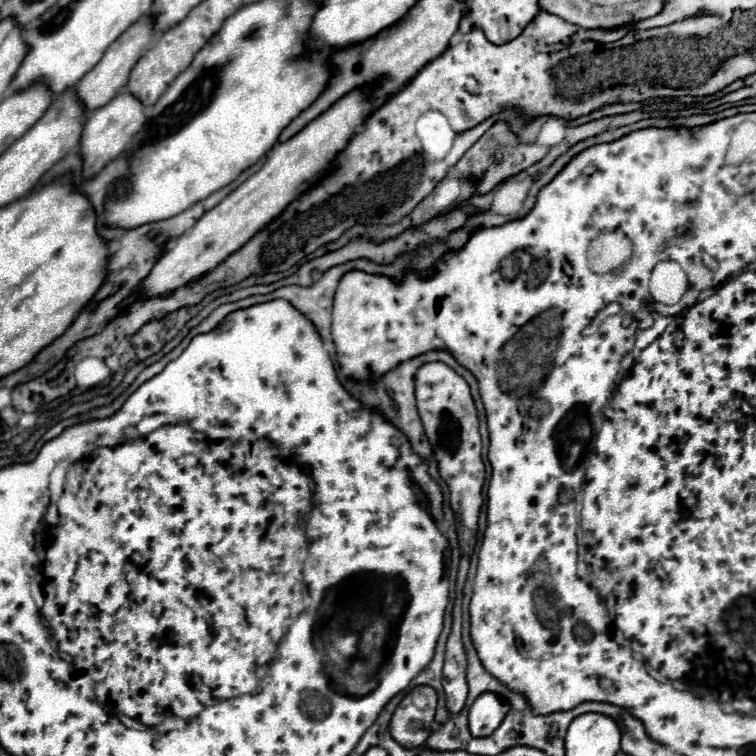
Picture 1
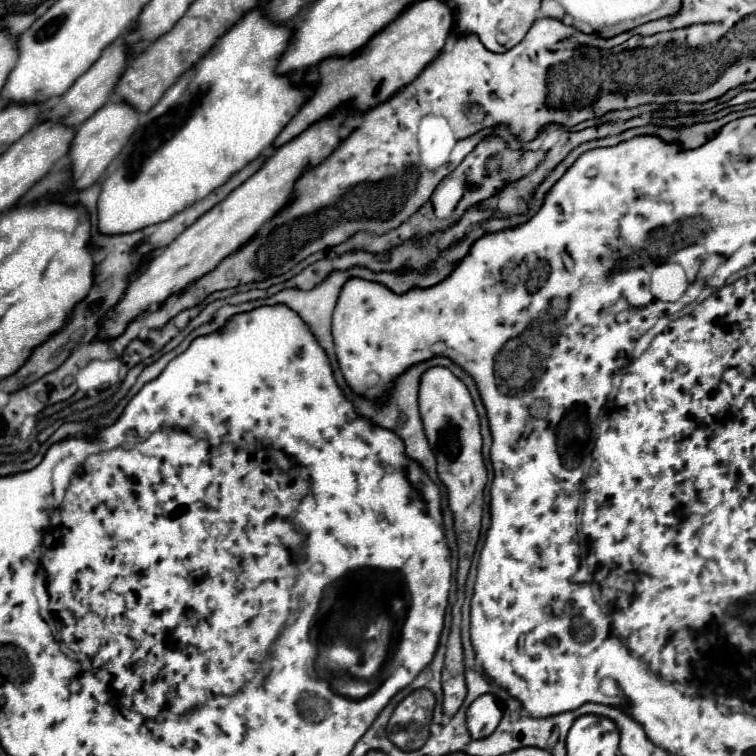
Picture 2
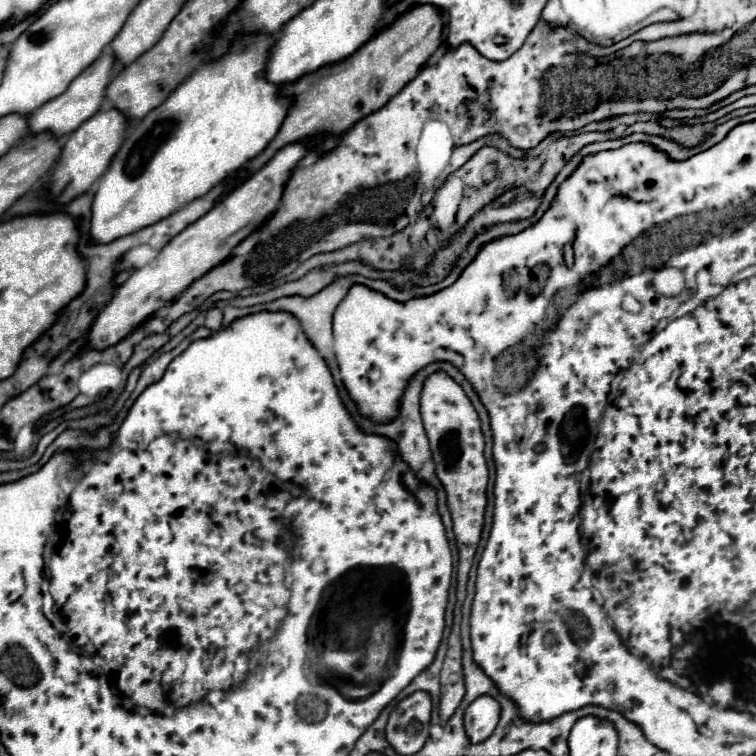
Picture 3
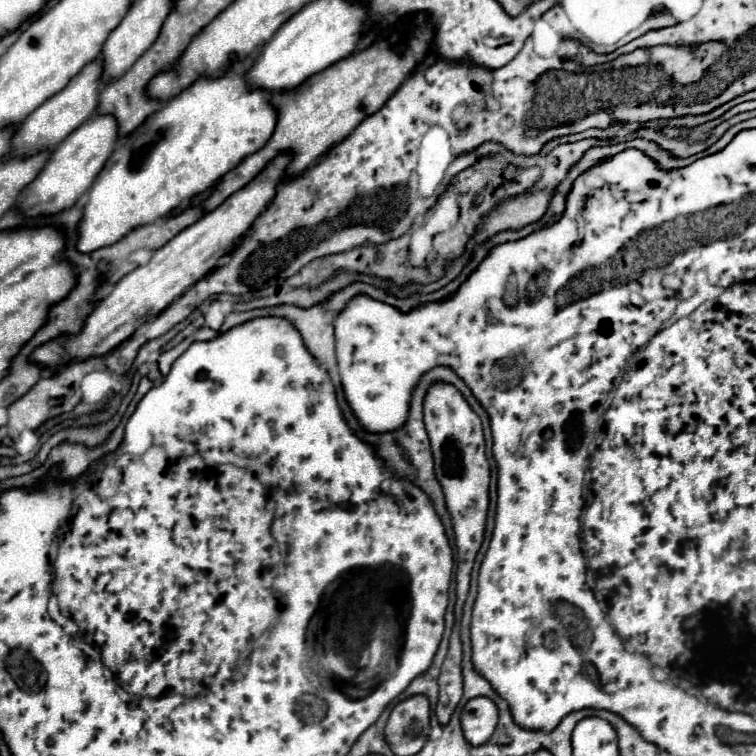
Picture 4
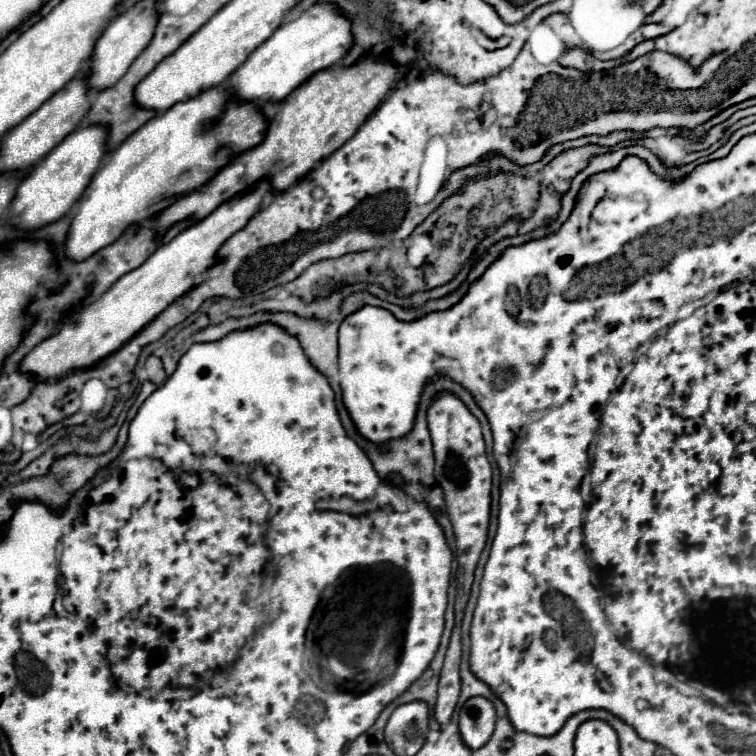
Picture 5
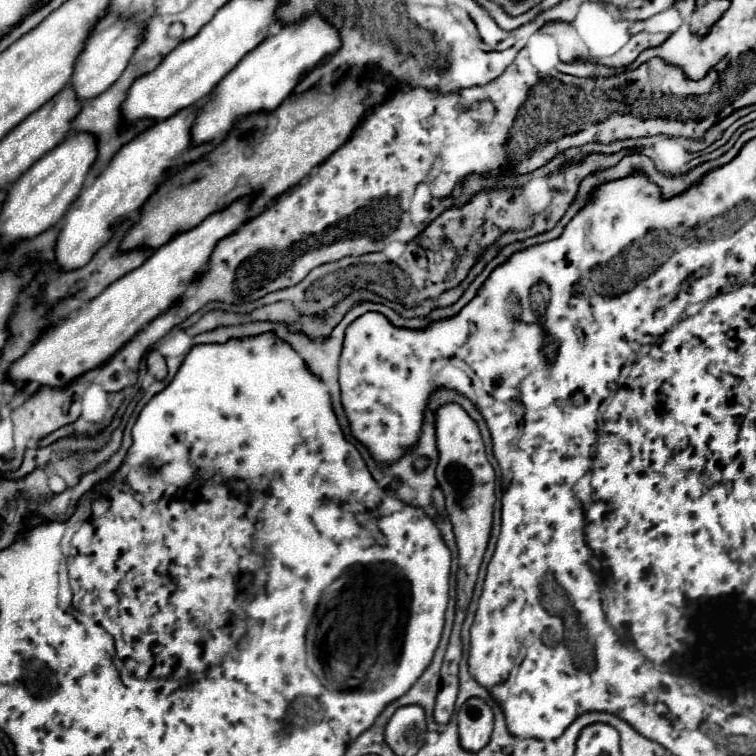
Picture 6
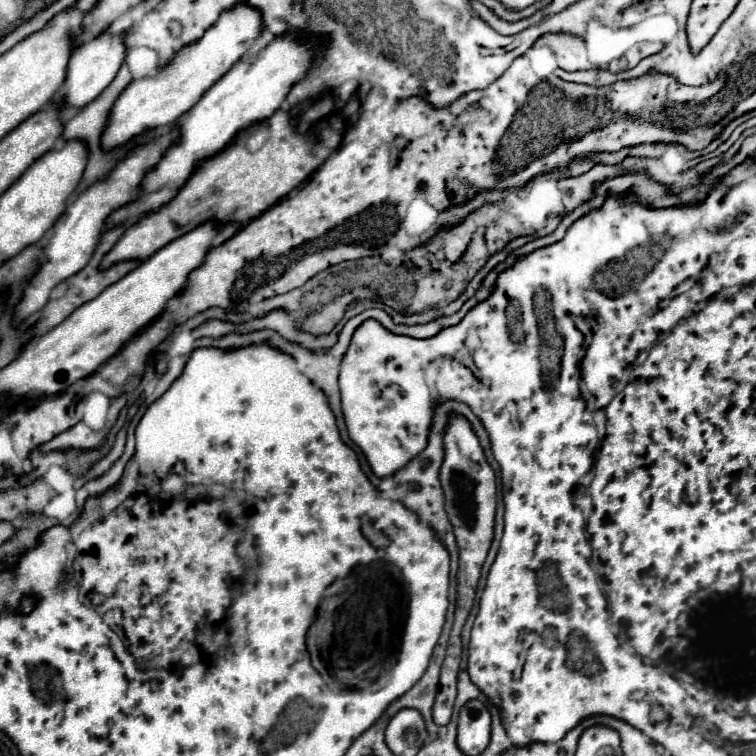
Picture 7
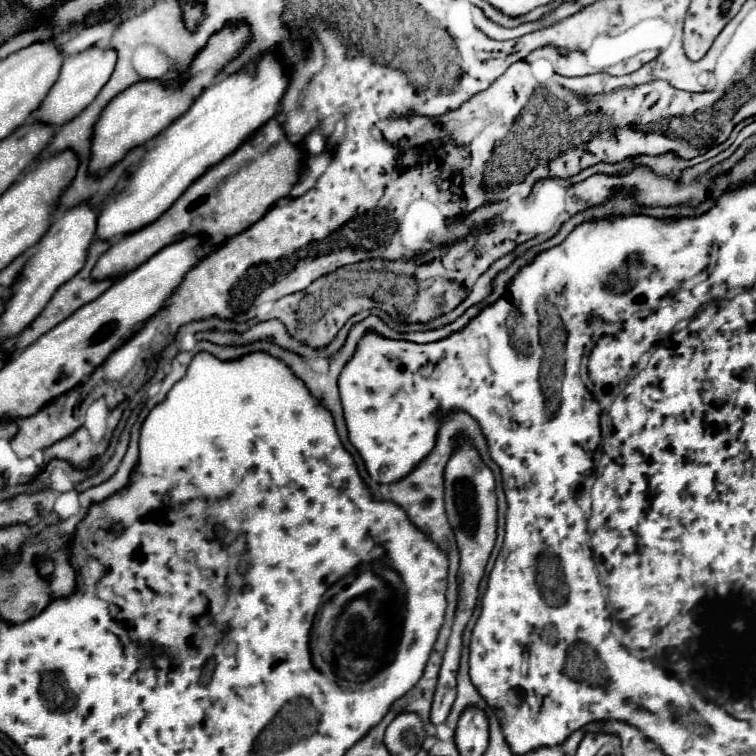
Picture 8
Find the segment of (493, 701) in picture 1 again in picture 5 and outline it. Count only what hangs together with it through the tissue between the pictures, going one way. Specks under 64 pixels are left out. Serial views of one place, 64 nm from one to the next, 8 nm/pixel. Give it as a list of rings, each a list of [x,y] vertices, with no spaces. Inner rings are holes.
[[[470,698],[460,710],[460,734],[468,748],[476,750],[484,746],[496,724],[496,710],[488,698]]]

